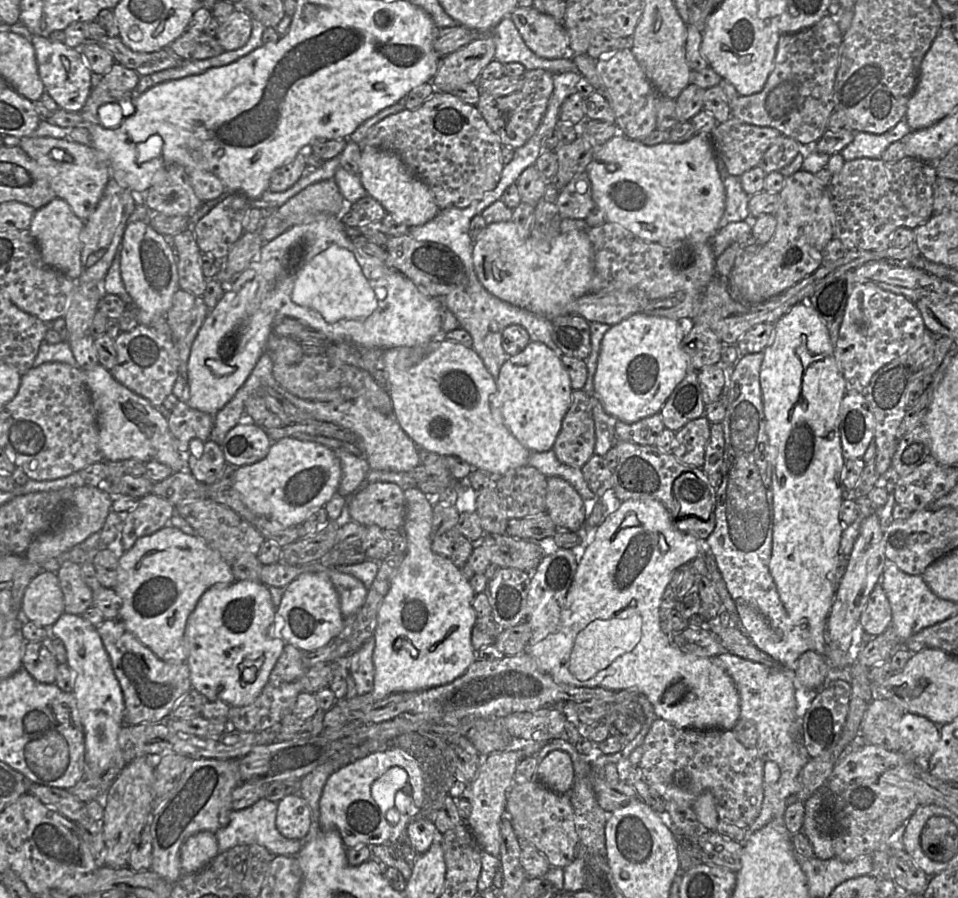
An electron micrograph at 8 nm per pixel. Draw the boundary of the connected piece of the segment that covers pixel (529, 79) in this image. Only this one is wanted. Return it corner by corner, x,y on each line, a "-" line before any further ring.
544,69
526,70
520,89
506,96
481,92
476,107
490,128
499,136
501,144
517,149
526,144
538,129
553,91
554,74

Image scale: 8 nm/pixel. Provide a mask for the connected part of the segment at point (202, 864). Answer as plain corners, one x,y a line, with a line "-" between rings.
201,831
189,837
180,850
182,872
196,873
205,868
219,854
214,832

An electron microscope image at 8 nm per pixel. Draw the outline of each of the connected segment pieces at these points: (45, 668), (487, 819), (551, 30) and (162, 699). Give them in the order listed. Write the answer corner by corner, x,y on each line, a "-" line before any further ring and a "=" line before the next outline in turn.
52,636
41,641
27,642
22,663
36,681
44,684
55,683
59,663
52,646
=
505,750
493,752
489,755
480,755
477,773
465,790
465,797
471,804
471,813
466,820
466,825
482,850
494,857
500,856
500,823
506,815
507,794
514,783
516,767
523,758
525,757
522,750
=
516,7
510,19
518,29
528,48
538,57
546,59
564,58
569,47
569,36
562,24
552,16
533,7
=
119,618
104,619
96,630
123,693
124,725
166,721
178,702
192,689
187,662
168,662
160,659
130,633

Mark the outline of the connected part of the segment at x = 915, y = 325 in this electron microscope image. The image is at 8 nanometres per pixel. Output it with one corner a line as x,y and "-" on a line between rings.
856,283
848,298
839,335
835,343
835,358
843,373
847,392
863,393
873,375
897,358
912,354
921,346
926,327
915,303
903,295
885,290
873,283

